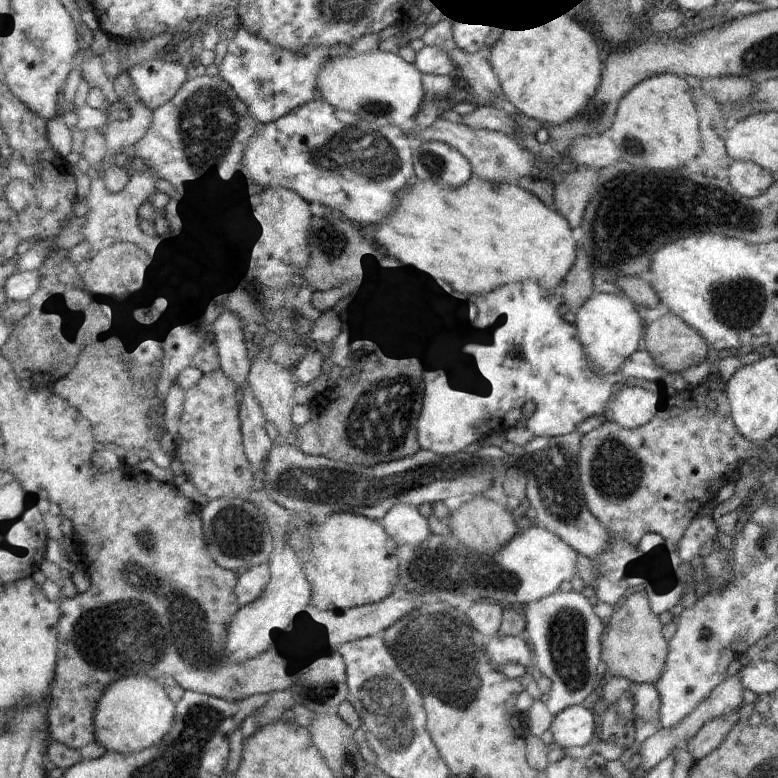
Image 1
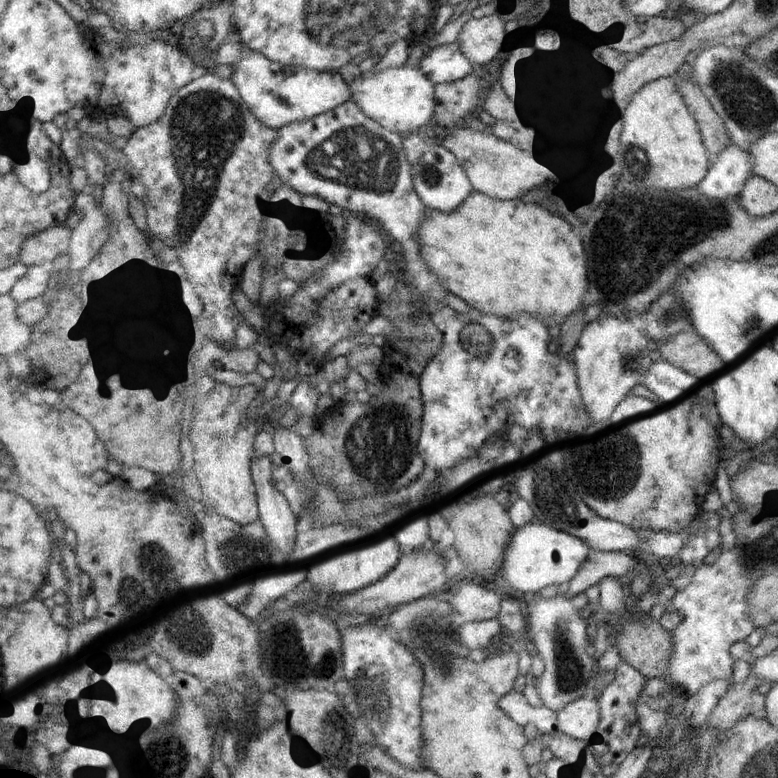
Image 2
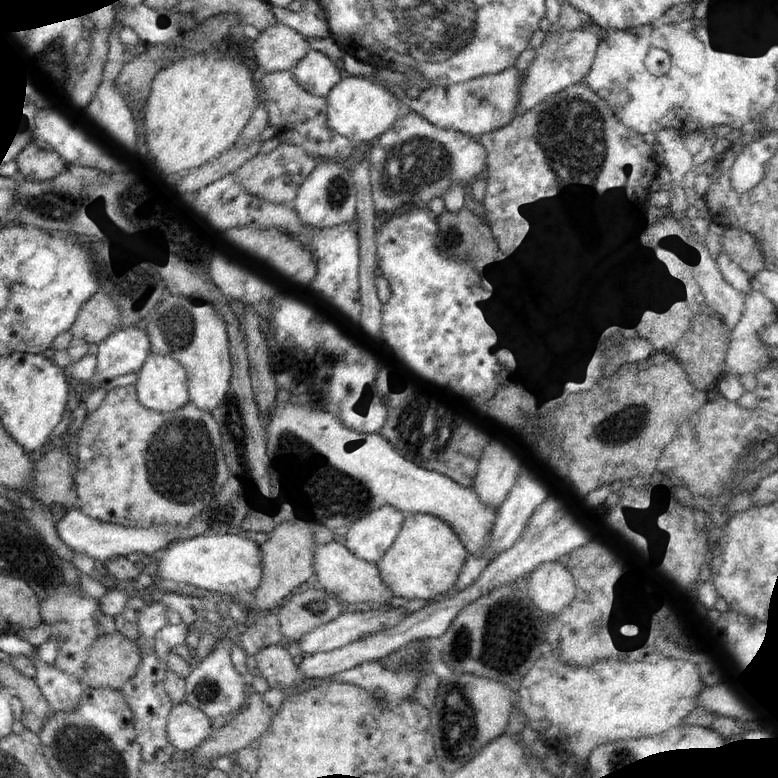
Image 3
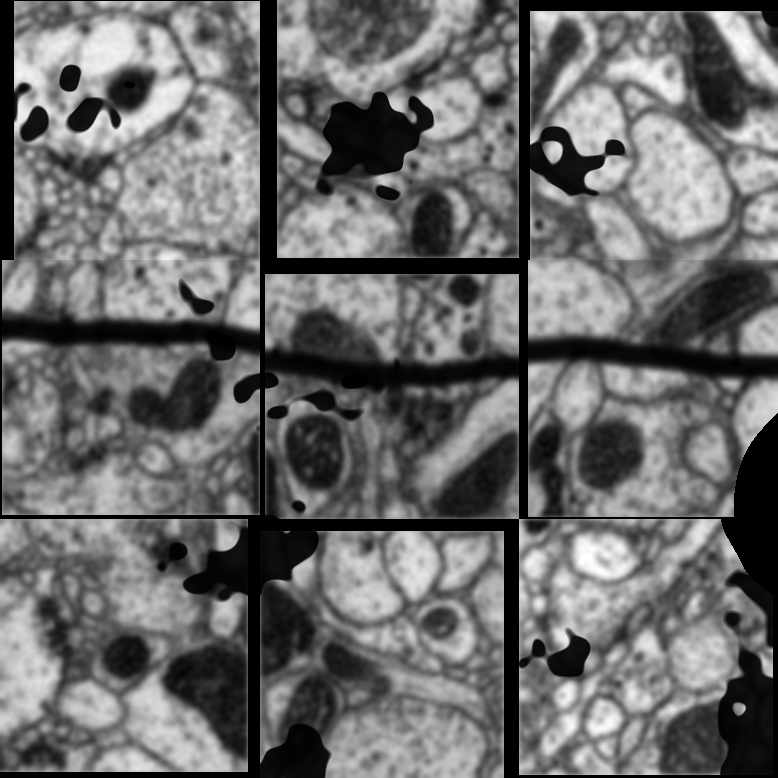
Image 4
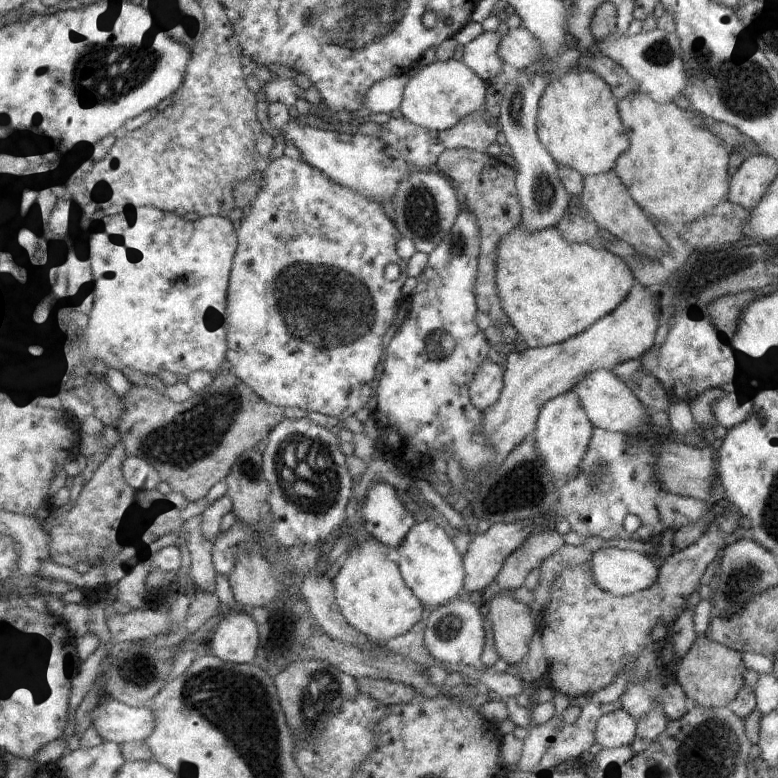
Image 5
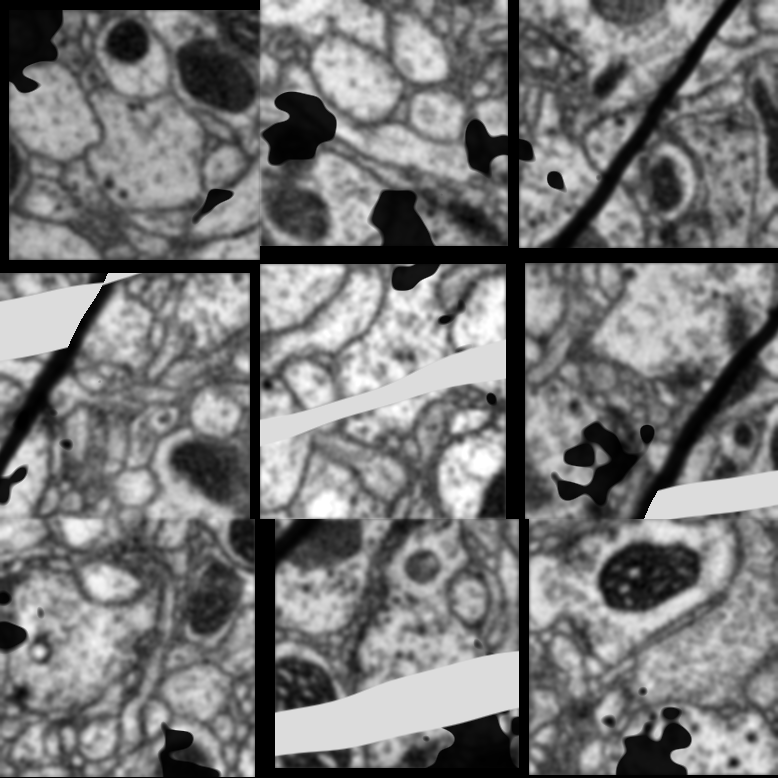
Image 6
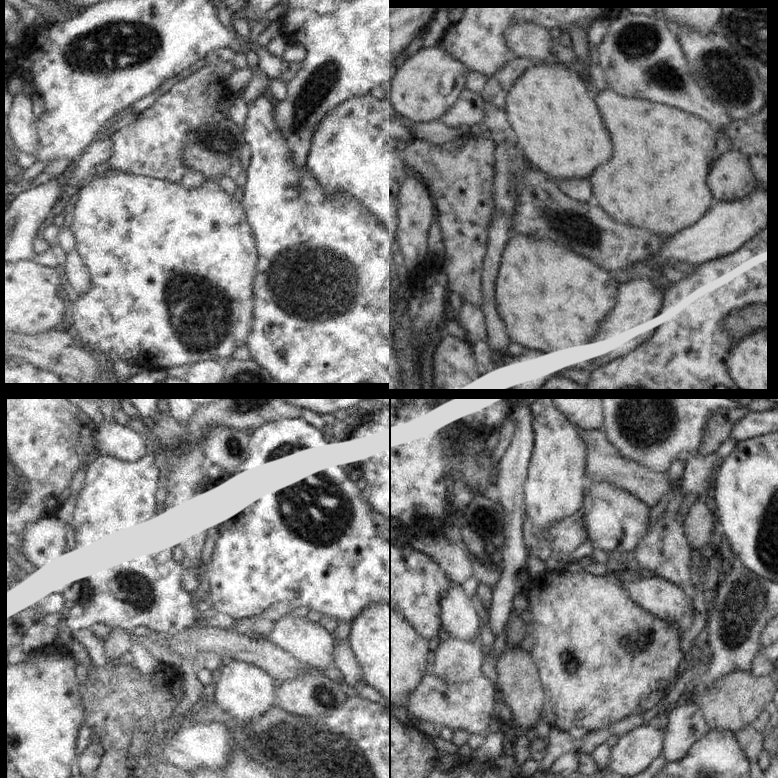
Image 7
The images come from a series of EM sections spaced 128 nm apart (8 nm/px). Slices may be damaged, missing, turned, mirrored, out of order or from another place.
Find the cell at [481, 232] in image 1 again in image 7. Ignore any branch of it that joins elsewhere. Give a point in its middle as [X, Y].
[550, 299]

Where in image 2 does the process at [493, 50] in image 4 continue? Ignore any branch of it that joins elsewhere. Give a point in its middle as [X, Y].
[446, 64]

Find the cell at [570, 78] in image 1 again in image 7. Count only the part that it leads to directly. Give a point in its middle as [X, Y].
[555, 116]

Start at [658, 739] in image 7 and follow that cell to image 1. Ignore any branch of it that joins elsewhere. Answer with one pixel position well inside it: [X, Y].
[573, 726]

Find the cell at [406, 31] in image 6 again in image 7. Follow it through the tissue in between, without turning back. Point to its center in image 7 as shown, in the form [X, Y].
[458, 616]

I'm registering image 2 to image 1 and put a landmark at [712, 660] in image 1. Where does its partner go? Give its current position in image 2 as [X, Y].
[707, 650]

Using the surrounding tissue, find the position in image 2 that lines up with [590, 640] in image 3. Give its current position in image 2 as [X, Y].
[199, 644]

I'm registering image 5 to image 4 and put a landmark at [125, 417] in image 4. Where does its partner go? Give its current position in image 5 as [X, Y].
[123, 443]

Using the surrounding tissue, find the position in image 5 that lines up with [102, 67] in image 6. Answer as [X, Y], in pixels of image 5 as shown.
[630, 80]

